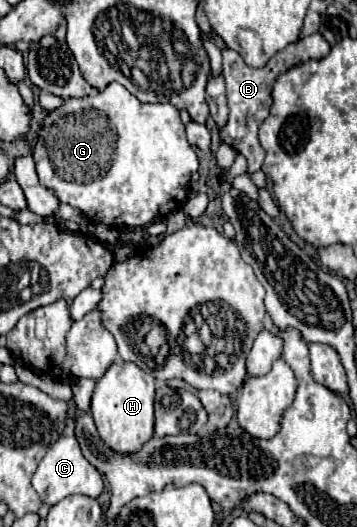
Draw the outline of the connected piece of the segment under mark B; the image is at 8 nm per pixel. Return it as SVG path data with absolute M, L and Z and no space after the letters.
M295 42L289 44L287 48L279 50L263 68L251 68L243 62L243 58L231 50L231 48L223 48L223 76L227 82L227 104L229 104L229 120L223 128L219 128L219 136L225 144L229 144L231 148L235 148L237 152L241 152L247 158L247 172L243 174L243 180L249 180L249 174L253 174L255 170L261 168L263 160L265 160L265 152L257 140L257 128L259 124L269 116L269 104L271 104L271 86L273 80L287 72L289 68L293 68L295 64L305 62L303 58L303 44Z

